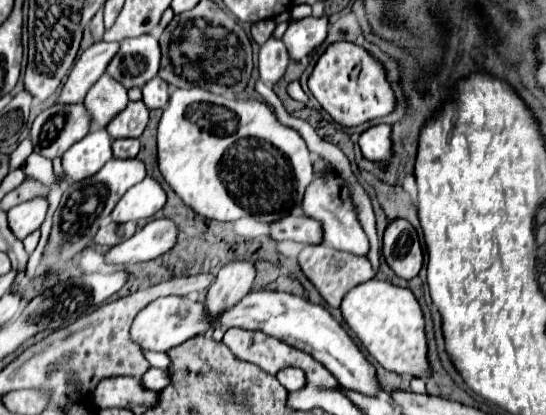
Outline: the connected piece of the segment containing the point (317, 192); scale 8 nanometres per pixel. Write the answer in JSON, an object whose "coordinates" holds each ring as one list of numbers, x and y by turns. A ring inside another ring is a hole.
{"coordinates":[[316,169,316,177,312,181,312,187,308,187,308,191,306,191,304,201,302,201,300,207,304,209,304,213,308,217,322,221,322,227,324,227,324,245,330,245,334,249,348,251,348,253,354,253,354,255,362,255,362,257,368,255,370,241,368,241,368,237,366,237,360,221,358,221,358,217,354,213,348,187,346,187,346,183,338,175,330,173,326,179,322,179,318,175,318,169]]}

